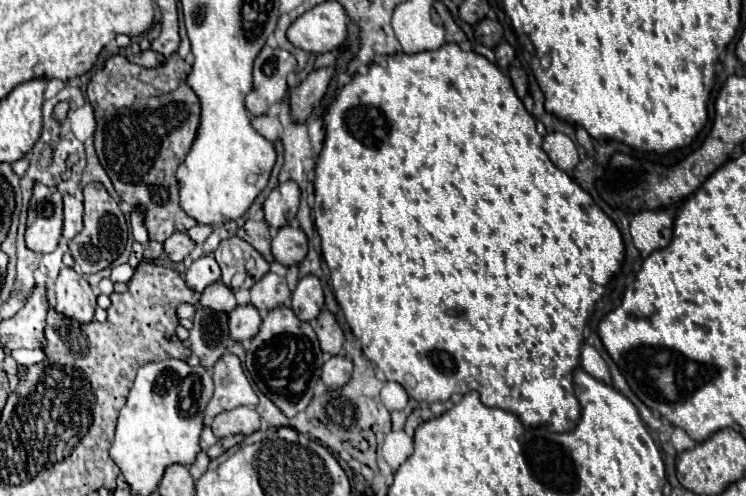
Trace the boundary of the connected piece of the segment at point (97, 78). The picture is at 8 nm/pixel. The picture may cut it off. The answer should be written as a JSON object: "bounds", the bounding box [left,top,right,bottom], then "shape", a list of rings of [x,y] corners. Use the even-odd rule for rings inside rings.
{"bounds":[88,54,200,242],"shape":[[[114,54],[88,82],[88,102],[92,104],[98,122],[94,136],[98,160],[124,202],[128,202],[130,206],[144,204],[148,208],[146,228],[150,240],[156,242],[164,242],[170,234],[186,232],[188,228],[196,226],[196,220],[190,218],[178,204],[176,180],[176,170],[186,158],[186,152],[190,152],[200,126],[200,100],[196,92],[186,84],[190,72],[192,66],[178,54],[172,54],[170,60],[166,60],[158,68],[142,68],[130,62],[124,54]]]}

